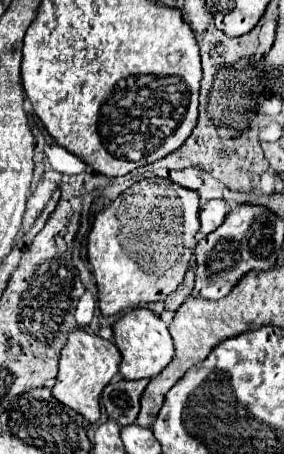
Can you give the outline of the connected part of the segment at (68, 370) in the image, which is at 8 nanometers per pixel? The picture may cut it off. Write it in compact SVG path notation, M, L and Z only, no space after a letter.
M83 329L69 331L67 345L63 347L59 359L59 375L57 375L57 385L53 387L53 397L63 405L81 413L91 423L97 423L101 417L101 405L99 405L101 393L109 385L109 381L117 375L121 359L123 357L119 349L111 341L101 339L99 335L89 335Z

